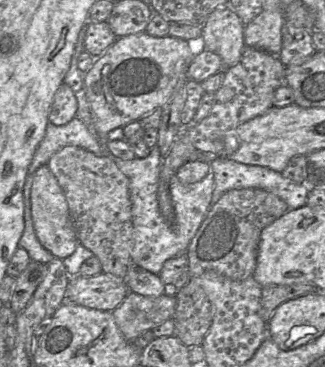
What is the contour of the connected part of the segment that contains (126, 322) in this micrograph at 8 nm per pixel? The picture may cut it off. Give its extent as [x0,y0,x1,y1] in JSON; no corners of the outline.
[113,292,175,342]

